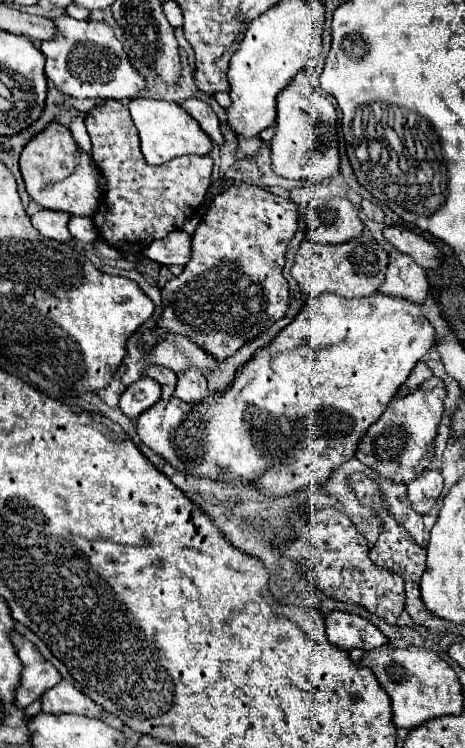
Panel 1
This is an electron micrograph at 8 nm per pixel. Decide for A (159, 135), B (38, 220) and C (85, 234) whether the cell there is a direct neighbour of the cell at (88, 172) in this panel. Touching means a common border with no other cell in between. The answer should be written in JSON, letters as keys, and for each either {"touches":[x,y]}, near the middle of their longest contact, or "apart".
{"A":"apart","B":{"touches":[58,210]},"C":{"touches":[82,215]}}

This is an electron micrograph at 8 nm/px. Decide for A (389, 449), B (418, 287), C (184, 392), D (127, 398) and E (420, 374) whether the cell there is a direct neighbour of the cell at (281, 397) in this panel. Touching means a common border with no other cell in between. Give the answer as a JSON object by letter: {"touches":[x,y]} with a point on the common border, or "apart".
{"A":{"touches":[372,424]},"B":{"touches":[399,297]},"C":{"touches":[189,401]},"D":{"touches":[148,408]},"E":{"touches":[407,377]}}

